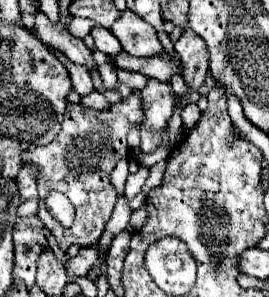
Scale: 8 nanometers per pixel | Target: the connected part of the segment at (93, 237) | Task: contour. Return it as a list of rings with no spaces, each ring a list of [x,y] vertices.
[[[132,90],[128,98],[122,98],[118,104],[112,104],[104,110],[92,110],[82,104],[68,104],[58,136],[44,148],[28,148],[22,152],[22,166],[34,164],[38,168],[38,192],[48,194],[50,190],[58,190],[66,194],[76,208],[76,220],[72,228],[62,228],[56,220],[46,216],[46,224],[54,232],[62,250],[72,244],[86,248],[98,242],[116,204],[110,172],[118,160],[128,156],[130,148],[126,144],[126,134],[138,124],[142,124],[140,90]]]

